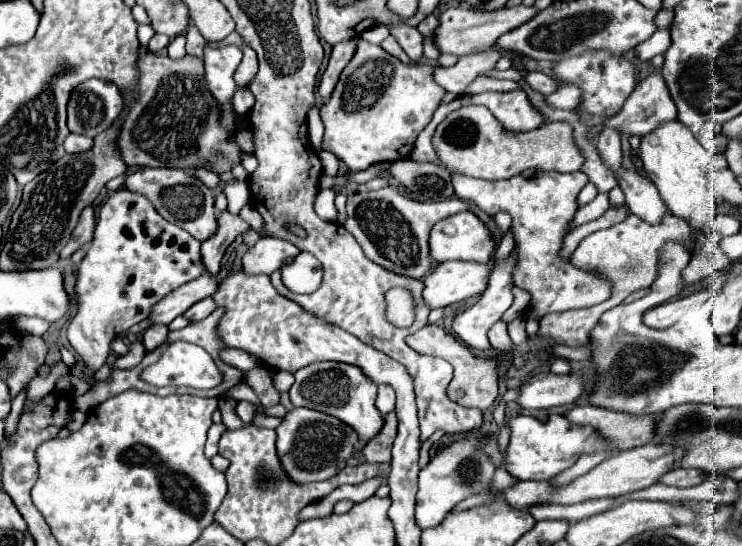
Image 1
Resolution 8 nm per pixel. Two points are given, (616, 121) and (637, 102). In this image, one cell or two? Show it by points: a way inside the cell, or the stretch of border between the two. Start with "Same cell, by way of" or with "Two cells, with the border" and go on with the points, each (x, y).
Same cell, by way of (629, 112)

